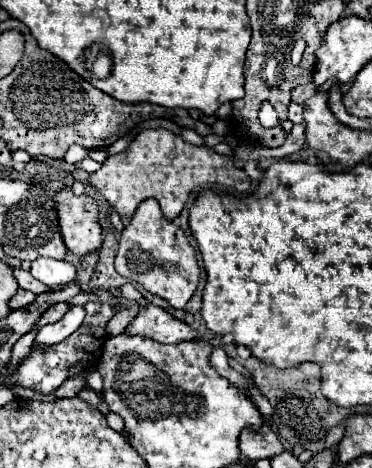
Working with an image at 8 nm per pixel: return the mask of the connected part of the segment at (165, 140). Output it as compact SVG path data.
M166 128L142 130L124 154L108 156L102 168L90 174L88 182L116 208L124 226L130 224L138 204L146 198L156 198L162 214L172 220L184 208L190 192L202 184L224 184L234 186L238 192L250 192L250 180L234 166L230 156L218 154L208 146L194 146Z

